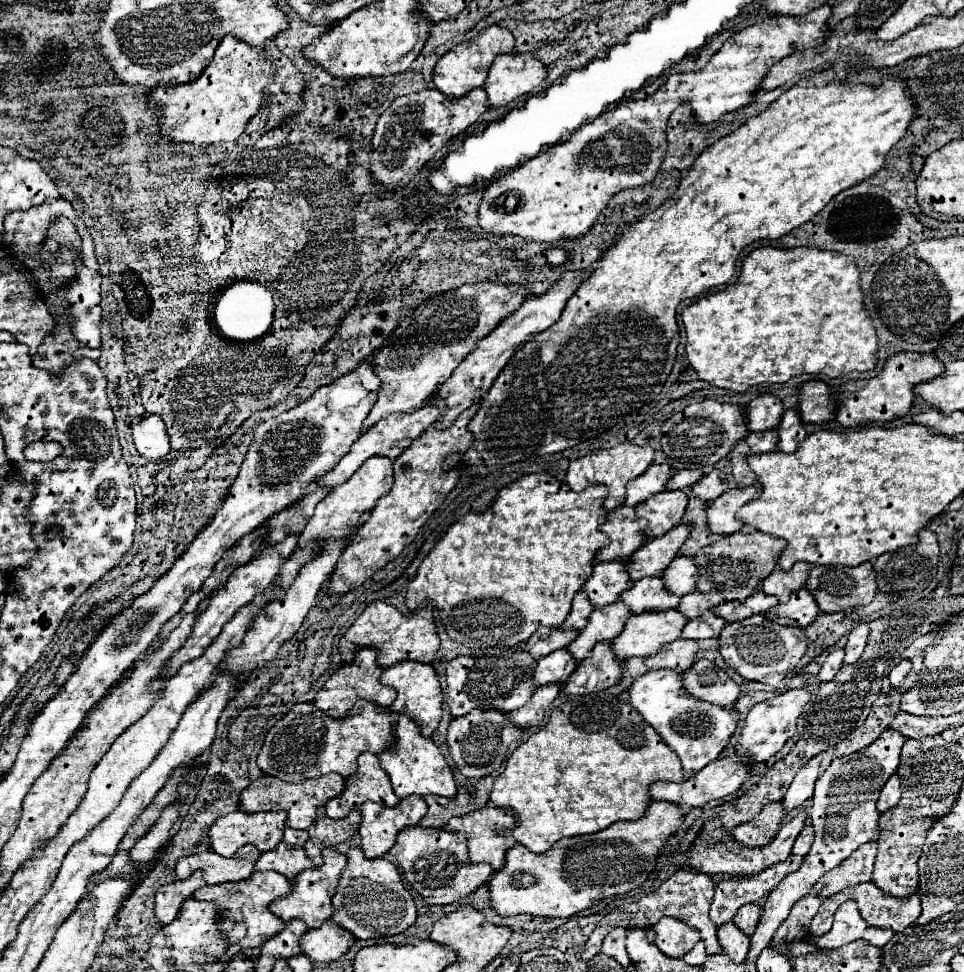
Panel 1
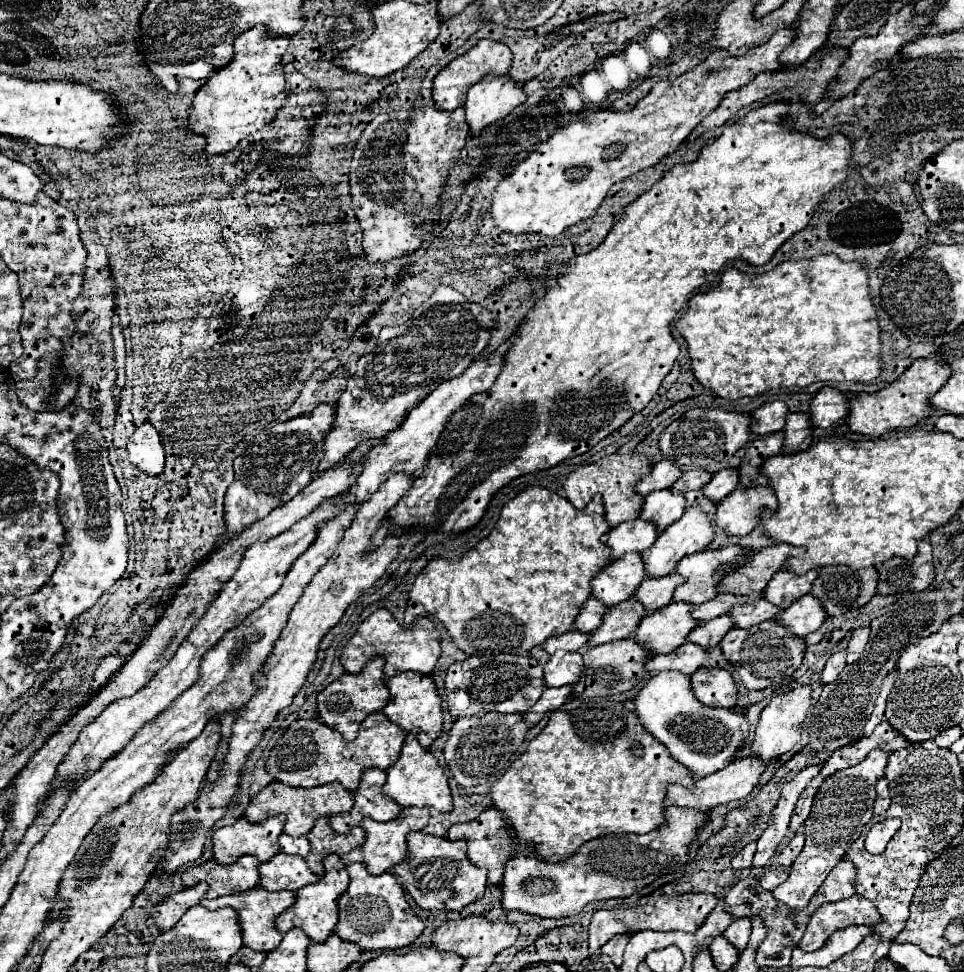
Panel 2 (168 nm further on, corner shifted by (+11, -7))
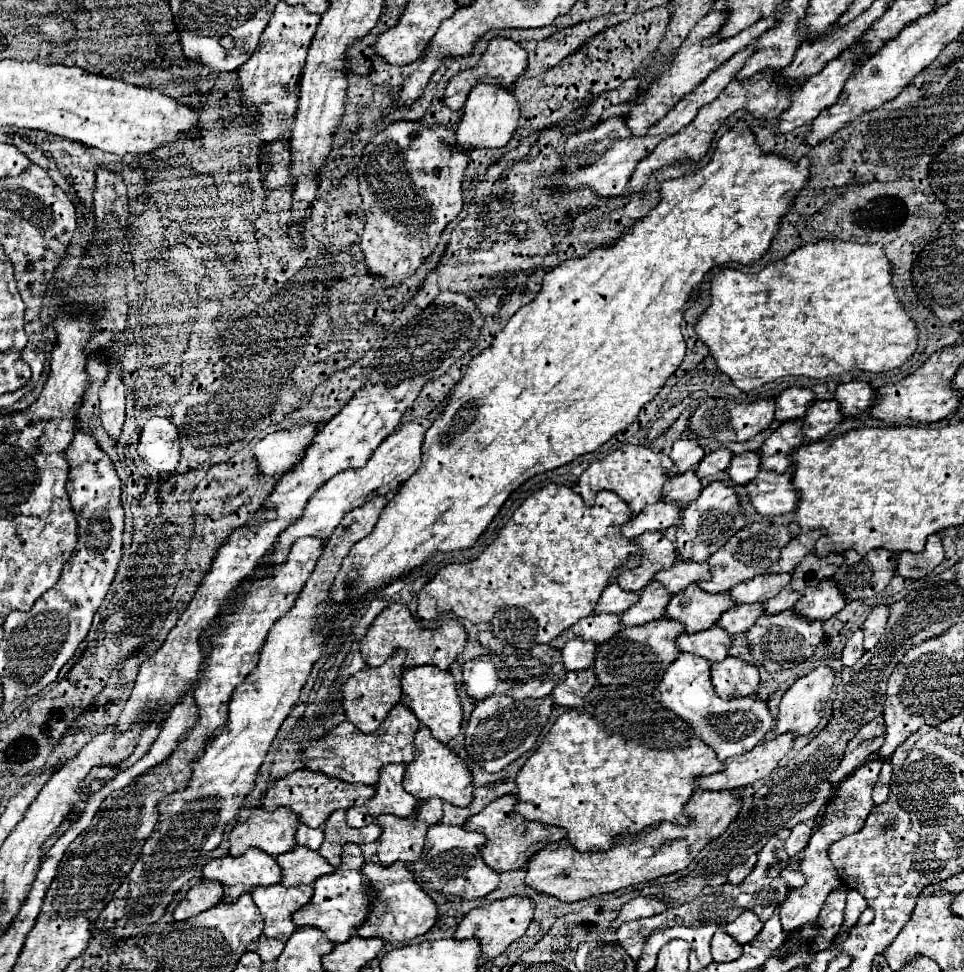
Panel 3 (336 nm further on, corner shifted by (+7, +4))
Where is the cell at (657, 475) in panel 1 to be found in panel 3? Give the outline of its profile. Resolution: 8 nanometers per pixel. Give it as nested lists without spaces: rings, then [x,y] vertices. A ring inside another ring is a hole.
[[[676,440],[670,452],[670,458],[674,462],[674,468],[678,474],[684,474],[688,468],[696,466],[704,458],[704,450],[694,440]]]

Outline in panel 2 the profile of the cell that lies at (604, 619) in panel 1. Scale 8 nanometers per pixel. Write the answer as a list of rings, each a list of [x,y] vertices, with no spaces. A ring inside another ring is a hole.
[[[628,599],[624,603],[610,607],[604,615],[604,623],[590,635],[588,647],[596,647],[602,643],[630,637],[636,631],[644,615],[646,615],[646,609],[636,599]]]

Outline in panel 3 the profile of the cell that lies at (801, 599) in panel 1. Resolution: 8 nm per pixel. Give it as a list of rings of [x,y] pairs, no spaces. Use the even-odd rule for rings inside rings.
[[[824,580],[816,586],[808,586],[802,594],[802,598],[796,602],[794,612],[798,616],[804,616],[808,620],[820,620],[826,622],[834,614],[838,614],[846,606],[844,594],[836,588],[832,580]]]

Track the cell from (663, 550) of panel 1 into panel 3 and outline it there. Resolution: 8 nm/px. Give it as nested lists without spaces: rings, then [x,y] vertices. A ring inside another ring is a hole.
[[[712,482],[706,488],[702,488],[700,496],[680,512],[680,522],[668,528],[664,534],[670,540],[674,540],[680,560],[704,562],[744,526],[746,526],[746,518],[738,506],[738,498],[732,492],[732,486],[728,482]]]

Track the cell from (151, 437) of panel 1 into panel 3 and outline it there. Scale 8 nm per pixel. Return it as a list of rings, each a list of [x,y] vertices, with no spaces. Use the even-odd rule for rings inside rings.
[[[150,418],[136,444],[138,454],[158,472],[174,472],[180,460],[178,430],[168,418]]]

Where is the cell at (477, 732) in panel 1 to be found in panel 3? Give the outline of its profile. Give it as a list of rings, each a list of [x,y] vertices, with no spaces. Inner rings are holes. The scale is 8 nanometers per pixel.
[[[504,694],[486,698],[476,704],[472,710],[464,734],[466,734],[466,752],[472,762],[476,762],[486,772],[500,772],[504,766],[526,754],[538,740],[542,726],[546,724],[552,710],[552,698],[538,700],[514,700]]]

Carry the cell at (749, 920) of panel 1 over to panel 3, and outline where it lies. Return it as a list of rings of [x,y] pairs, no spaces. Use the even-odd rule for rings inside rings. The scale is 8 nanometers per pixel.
[[[744,910],[734,922],[730,922],[730,924],[724,926],[724,932],[728,932],[738,944],[750,942],[760,930],[762,930],[762,922],[750,910]]]

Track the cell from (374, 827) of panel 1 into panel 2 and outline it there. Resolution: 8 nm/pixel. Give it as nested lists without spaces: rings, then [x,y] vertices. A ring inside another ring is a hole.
[[[406,807],[406,809],[402,809],[400,819],[392,819],[386,823],[378,823],[374,819],[364,819],[362,827],[366,831],[366,843],[362,845],[362,851],[364,851],[364,865],[370,871],[370,875],[382,875],[388,869],[392,869],[394,865],[398,865],[400,859],[404,859],[408,853],[408,845],[406,845],[408,833],[422,831],[428,823],[428,817],[430,817],[428,807]]]

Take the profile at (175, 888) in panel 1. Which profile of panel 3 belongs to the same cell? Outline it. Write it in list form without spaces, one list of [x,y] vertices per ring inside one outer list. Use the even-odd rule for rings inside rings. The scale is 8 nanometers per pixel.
[[[202,880],[200,884],[192,886],[186,892],[186,896],[178,902],[178,906],[174,908],[174,920],[186,920],[190,916],[196,916],[212,908],[212,904],[220,902],[220,898],[222,898],[222,884],[214,880]]]

